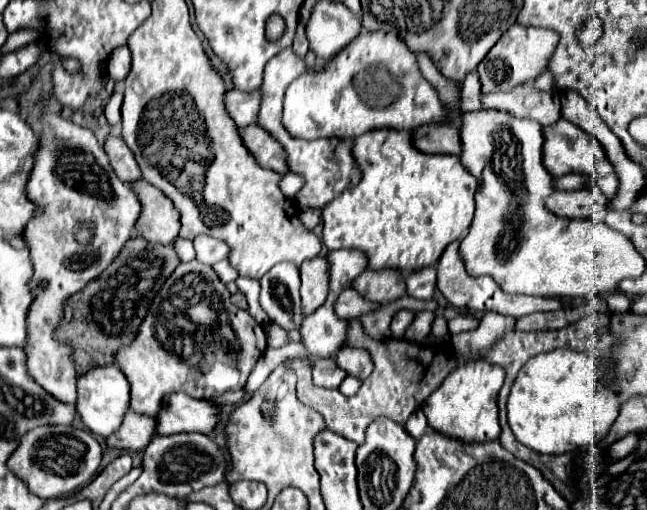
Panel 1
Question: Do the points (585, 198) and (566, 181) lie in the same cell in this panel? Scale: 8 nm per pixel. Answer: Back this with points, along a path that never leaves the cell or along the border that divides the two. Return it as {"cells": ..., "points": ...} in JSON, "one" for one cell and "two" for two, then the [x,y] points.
{"cells":"two","points":[[555,190],[565,191],[583,189],[586,188],[590,183],[592,183]]}

